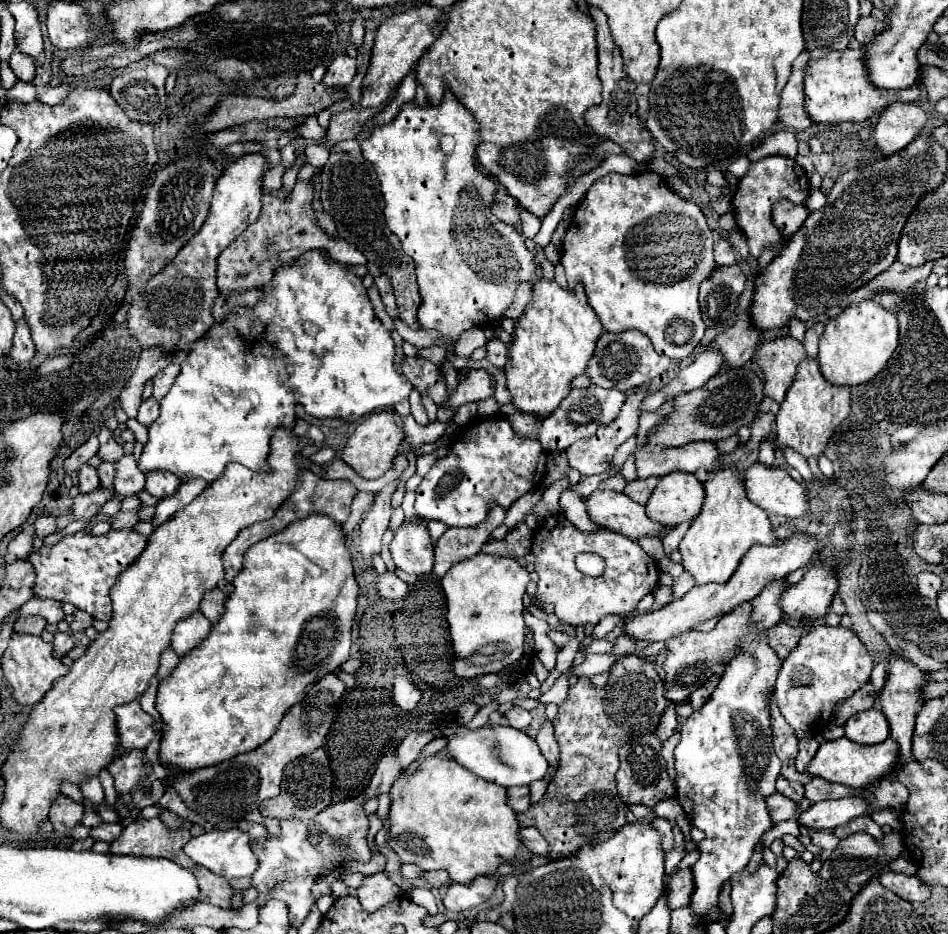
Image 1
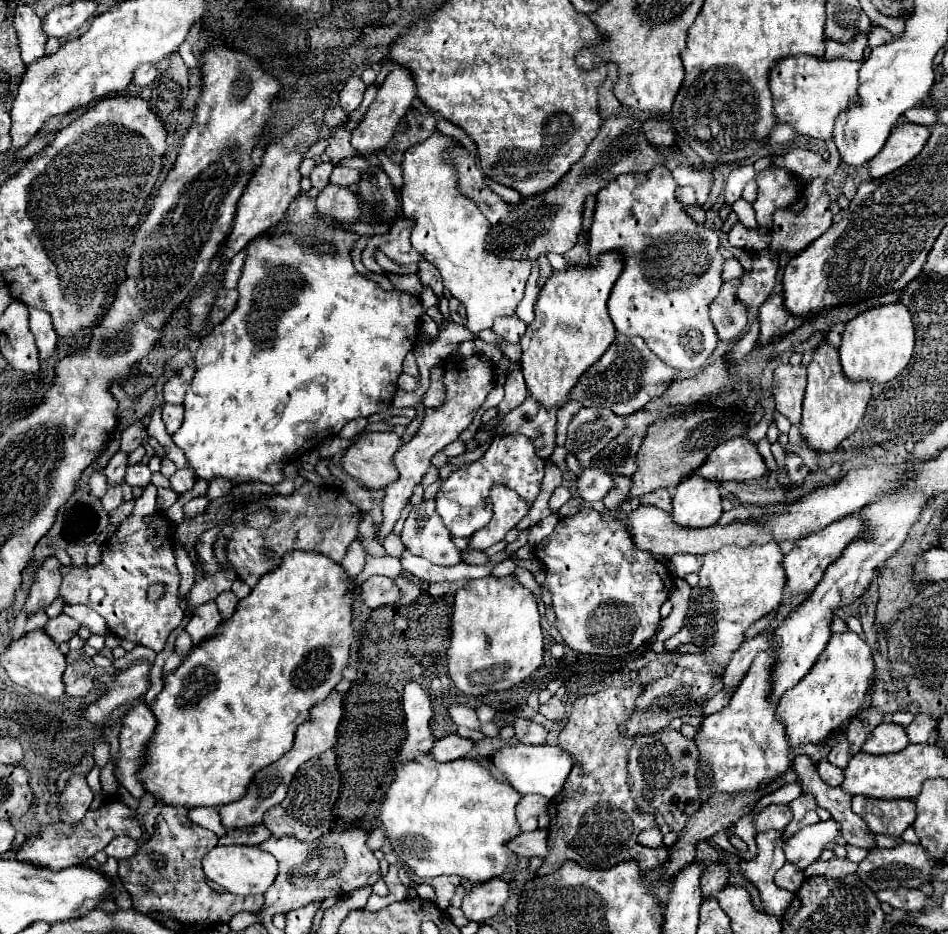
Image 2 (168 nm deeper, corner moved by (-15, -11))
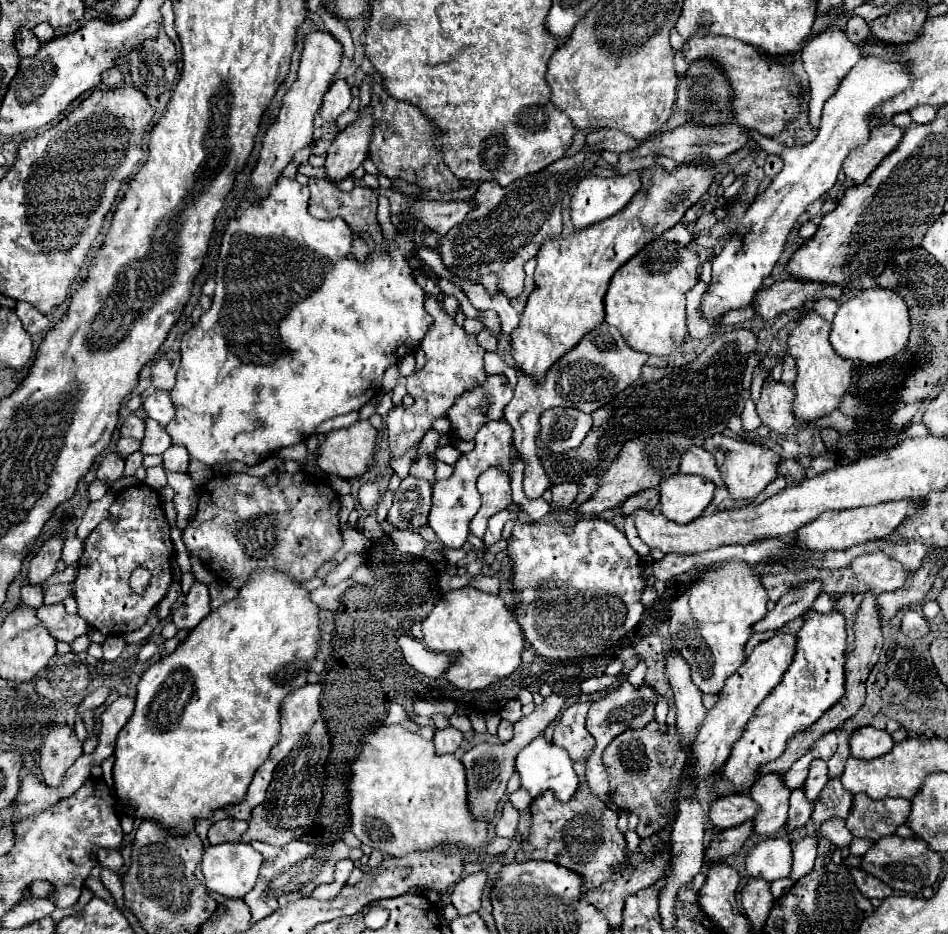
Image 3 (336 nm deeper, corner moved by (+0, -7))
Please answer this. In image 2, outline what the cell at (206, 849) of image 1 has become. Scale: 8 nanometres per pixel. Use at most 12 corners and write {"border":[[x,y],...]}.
{"border":[[217,845],[205,877],[235,895],[265,893],[277,861],[257,845]]}

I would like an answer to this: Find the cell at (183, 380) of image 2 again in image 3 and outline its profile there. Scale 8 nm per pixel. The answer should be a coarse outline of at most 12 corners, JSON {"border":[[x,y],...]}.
{"border":[[166,351],[152,367],[152,385],[174,387],[180,353]]}

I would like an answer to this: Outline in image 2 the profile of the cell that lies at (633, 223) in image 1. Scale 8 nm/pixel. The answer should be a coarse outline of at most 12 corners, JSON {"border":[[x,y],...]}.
{"border":[[665,165],[597,193],[589,265],[617,333],[695,371],[717,345],[717,231]]}

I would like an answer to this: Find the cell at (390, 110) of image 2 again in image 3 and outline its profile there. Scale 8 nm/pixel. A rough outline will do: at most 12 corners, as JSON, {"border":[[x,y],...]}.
{"border":[[358,113],[326,153],[324,179],[338,183],[368,157],[374,117]]}

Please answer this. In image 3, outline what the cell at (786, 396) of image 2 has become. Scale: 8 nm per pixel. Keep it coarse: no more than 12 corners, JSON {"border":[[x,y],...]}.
{"border":[[768,377],[756,401],[762,425],[786,433],[796,421],[792,387]]}

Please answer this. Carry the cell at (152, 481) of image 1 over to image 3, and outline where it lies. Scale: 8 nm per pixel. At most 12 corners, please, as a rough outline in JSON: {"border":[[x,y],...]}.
{"border":[[170,445],[164,453],[164,467],[188,471],[188,451],[184,445]]}

